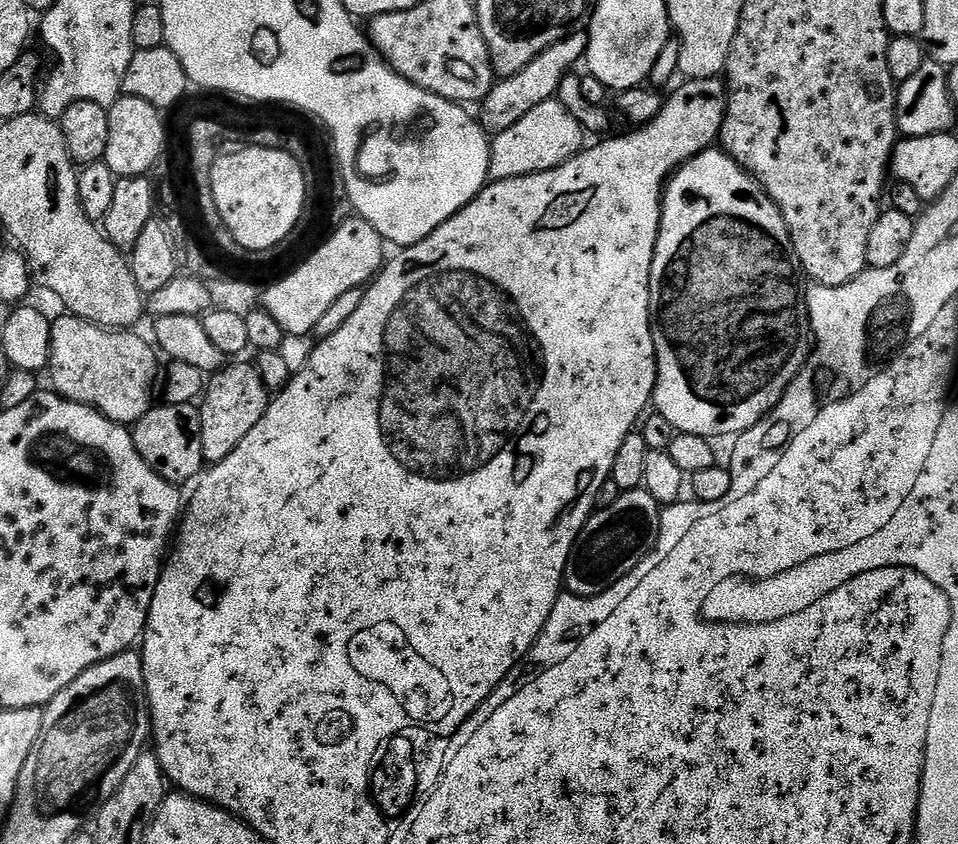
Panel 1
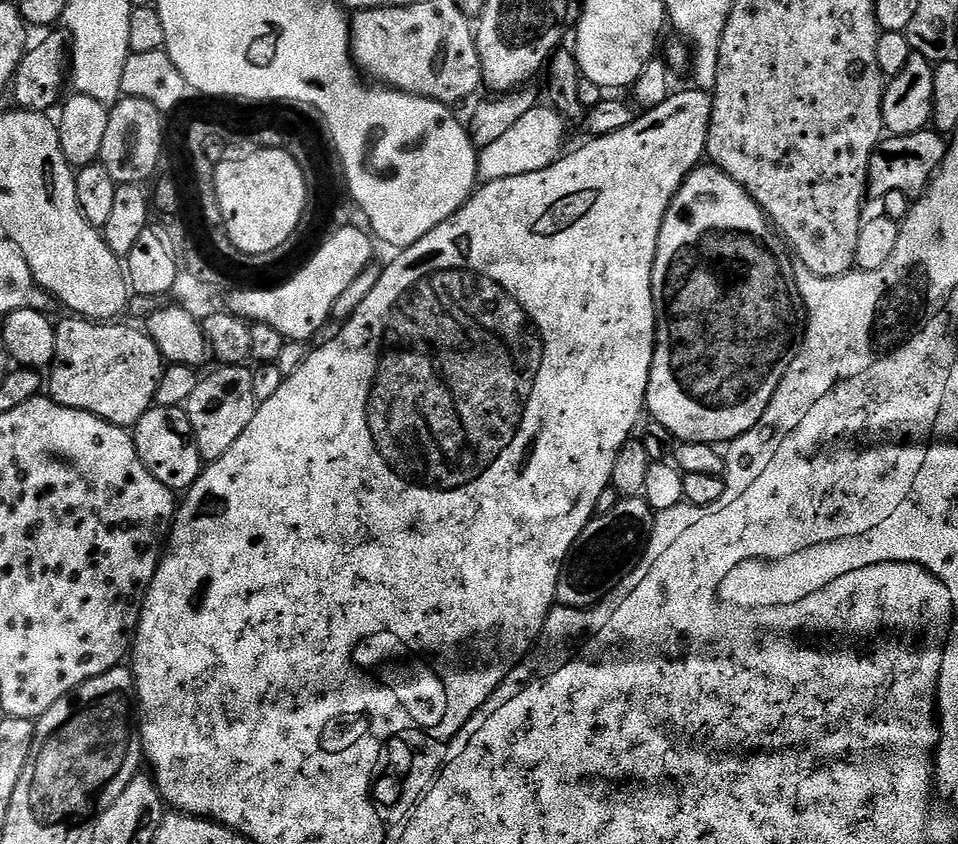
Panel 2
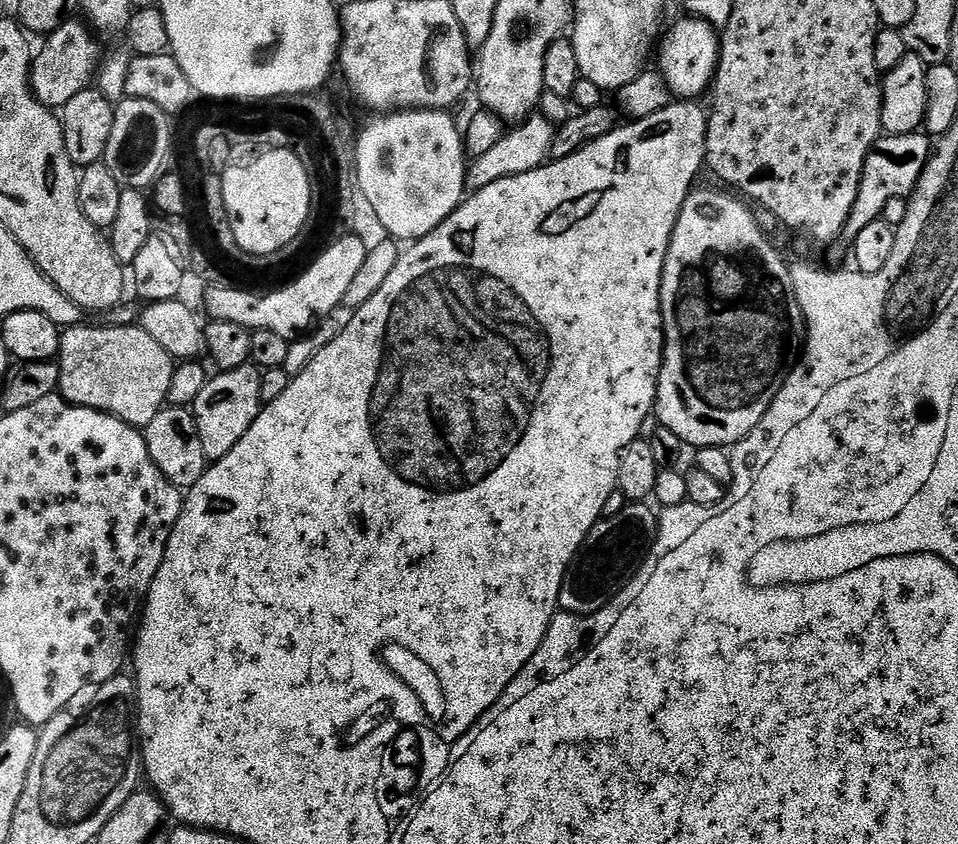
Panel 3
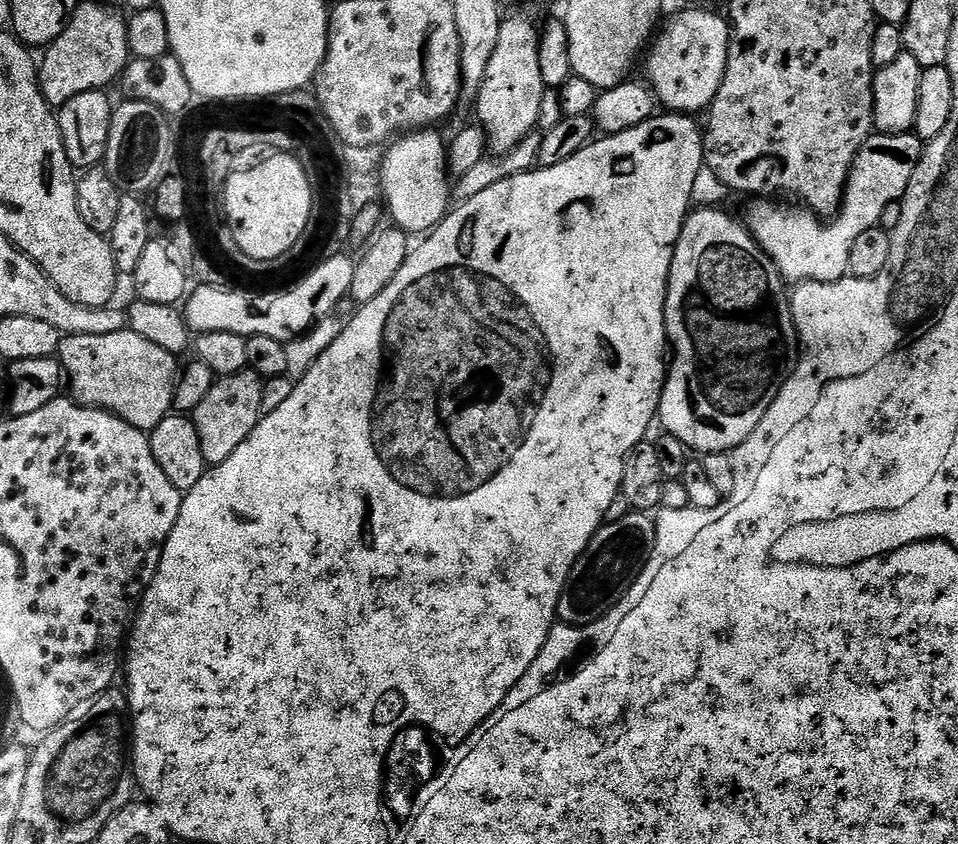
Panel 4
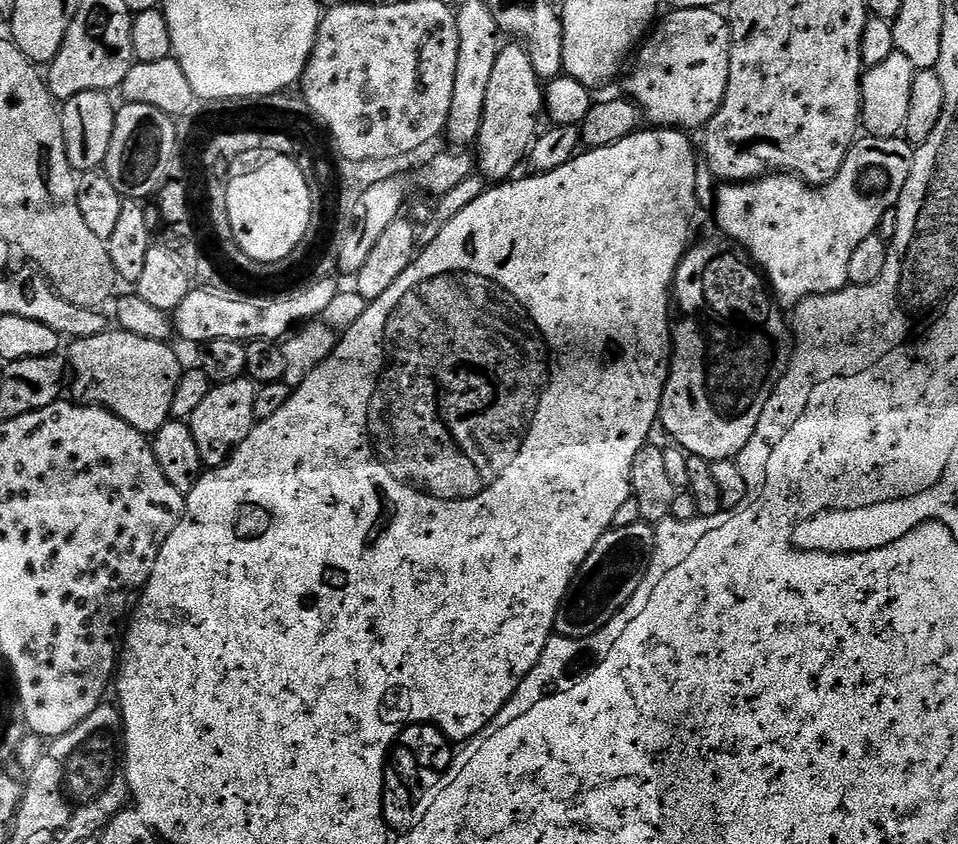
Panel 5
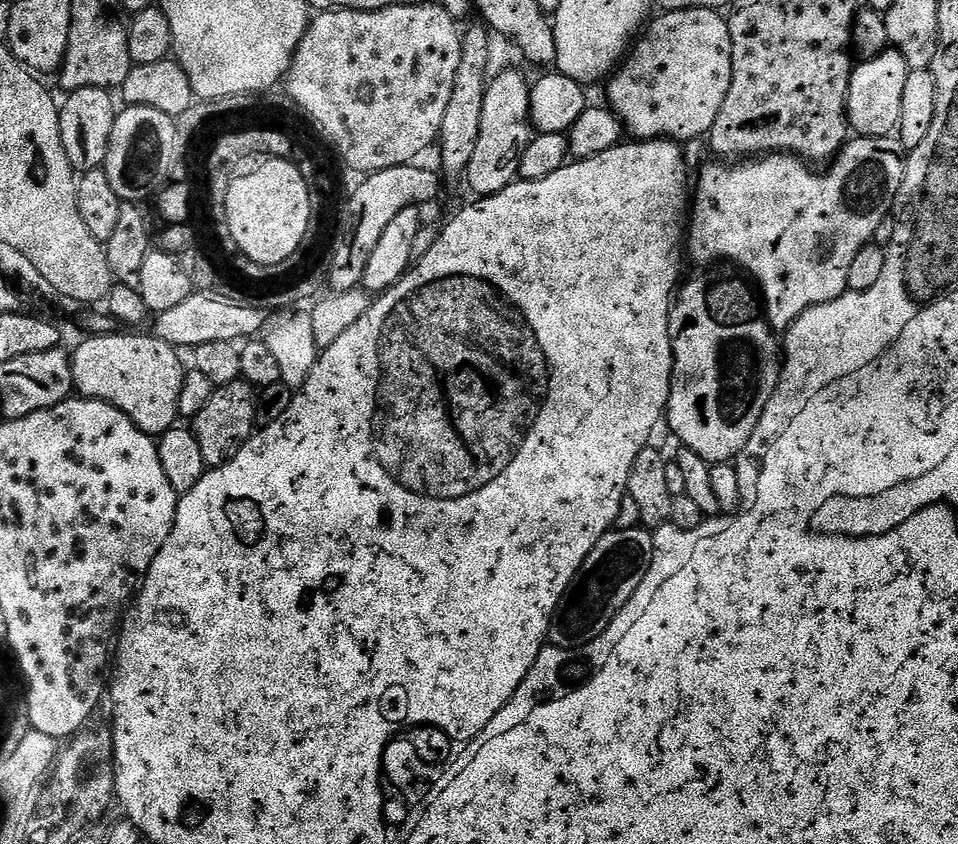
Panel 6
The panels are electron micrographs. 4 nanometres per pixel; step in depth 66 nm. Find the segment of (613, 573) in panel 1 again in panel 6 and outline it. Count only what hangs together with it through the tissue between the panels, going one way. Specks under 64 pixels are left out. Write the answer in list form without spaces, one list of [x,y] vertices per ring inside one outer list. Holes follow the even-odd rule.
[[[639,526],[628,530],[613,527],[586,554],[586,562],[578,570],[572,585],[560,599],[556,613],[552,615],[552,625],[548,627],[547,643],[554,648],[587,649],[594,638],[598,638],[614,622],[614,618],[630,602],[634,590],[642,586],[642,578],[652,565],[654,558],[654,542],[652,532]]]

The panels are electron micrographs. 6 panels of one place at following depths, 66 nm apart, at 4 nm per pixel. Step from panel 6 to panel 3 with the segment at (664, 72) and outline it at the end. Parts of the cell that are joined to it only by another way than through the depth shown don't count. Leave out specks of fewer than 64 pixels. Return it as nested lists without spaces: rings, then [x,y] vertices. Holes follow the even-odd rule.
[[[683,18],[672,29],[663,33],[658,44],[660,65],[658,71],[664,77],[669,93],[684,102],[692,102],[711,89],[716,79],[716,66],[720,63],[720,42],[711,24],[695,18]]]

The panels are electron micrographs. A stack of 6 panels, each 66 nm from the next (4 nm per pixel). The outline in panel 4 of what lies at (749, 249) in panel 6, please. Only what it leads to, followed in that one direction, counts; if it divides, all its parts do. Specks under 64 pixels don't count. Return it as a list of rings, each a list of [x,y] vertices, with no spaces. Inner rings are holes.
[[[873,134],[869,136],[868,141],[858,150],[854,158],[848,175],[848,185],[844,188],[844,201],[841,202],[837,215],[825,222],[821,217],[812,215],[803,207],[789,206],[784,202],[773,202],[768,198],[756,198],[749,203],[752,205],[748,208],[746,227],[752,233],[753,240],[760,245],[761,253],[770,261],[771,267],[775,268],[785,281],[813,280],[829,284],[835,280],[845,279],[849,275],[850,250],[853,249],[854,242],[866,230],[877,227],[882,217],[882,210],[886,209],[886,206],[903,199],[910,184],[910,178],[914,175],[915,167],[919,164],[921,153],[922,142],[914,134],[902,136]]]

